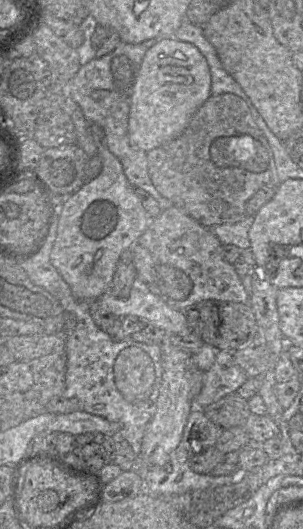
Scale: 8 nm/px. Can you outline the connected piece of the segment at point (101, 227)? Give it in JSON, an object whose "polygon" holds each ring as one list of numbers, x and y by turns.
{"polygon":[[89,123,89,132,103,167,95,179,84,183,62,205,50,253,51,264,69,285,73,295,82,301,97,300,108,292,120,255,133,247,151,221,120,161,108,150,103,128]]}

